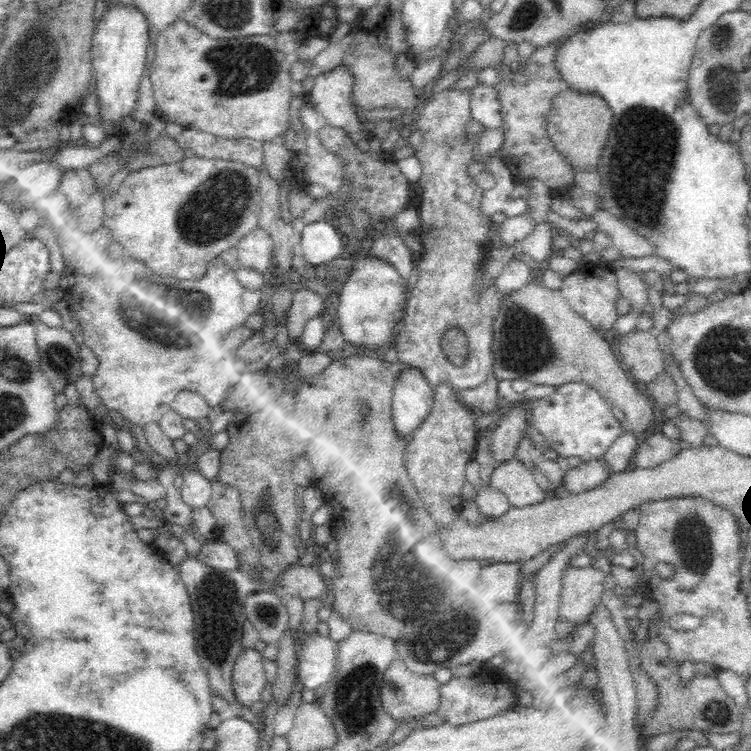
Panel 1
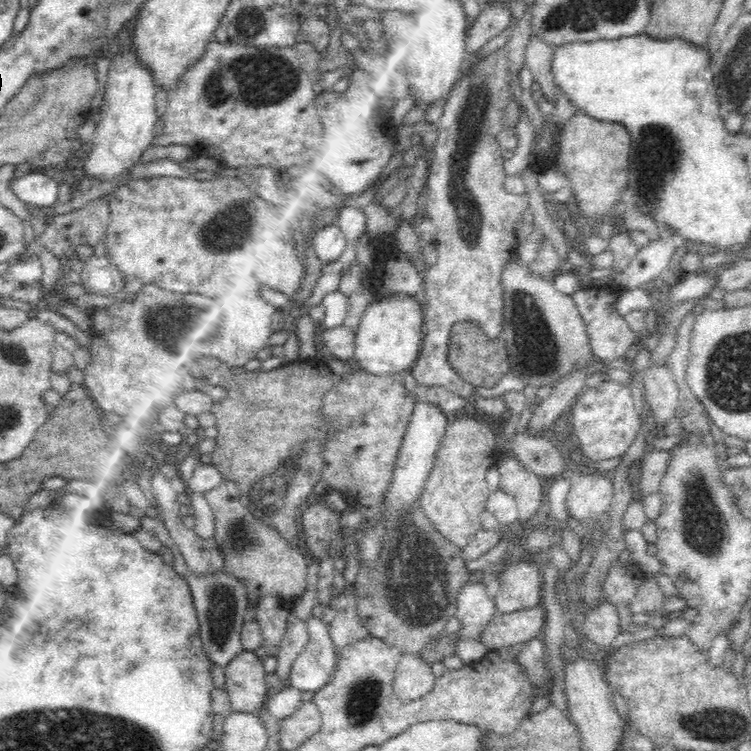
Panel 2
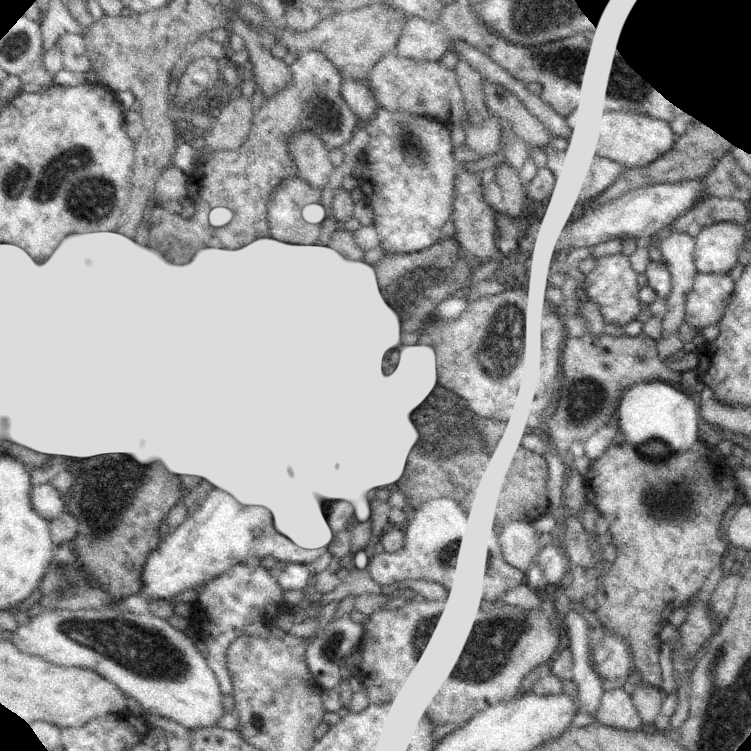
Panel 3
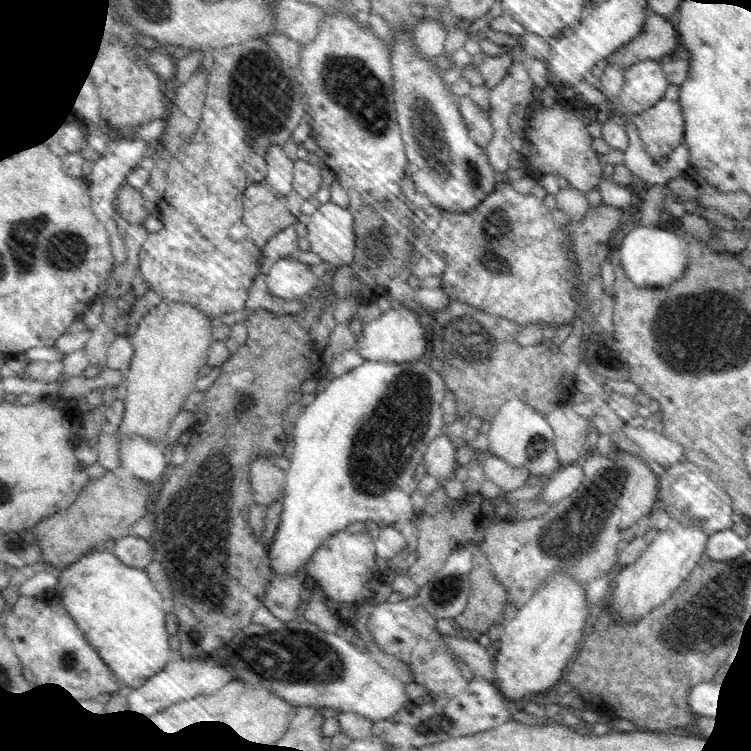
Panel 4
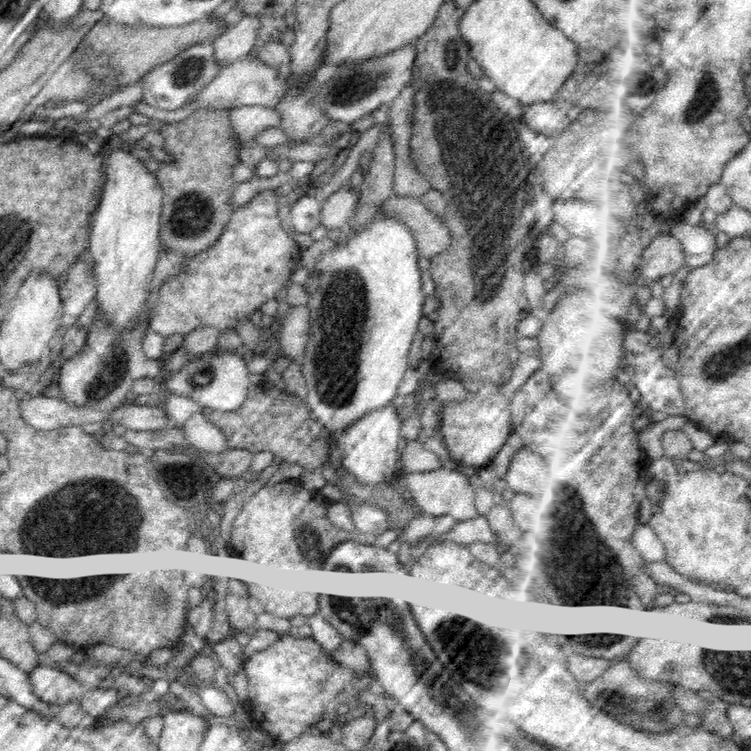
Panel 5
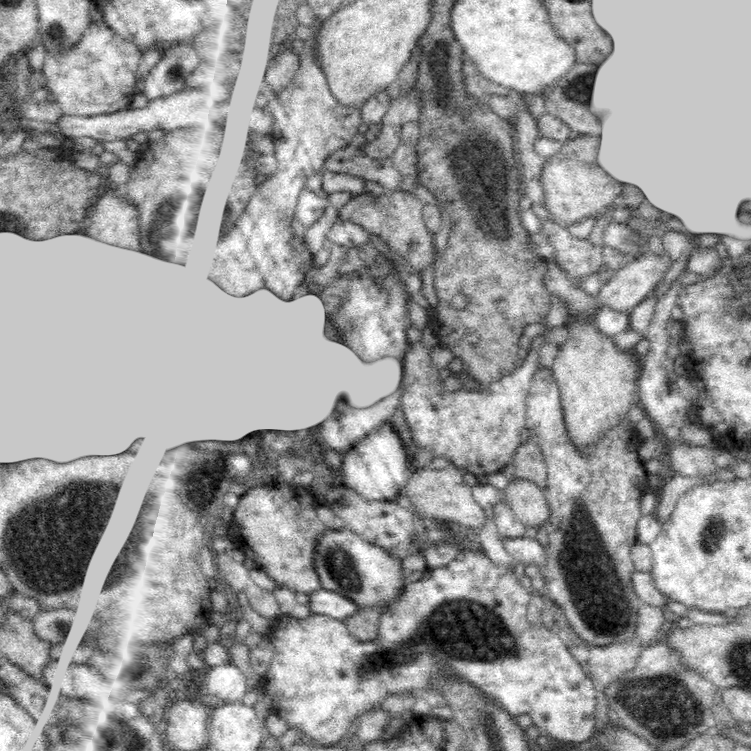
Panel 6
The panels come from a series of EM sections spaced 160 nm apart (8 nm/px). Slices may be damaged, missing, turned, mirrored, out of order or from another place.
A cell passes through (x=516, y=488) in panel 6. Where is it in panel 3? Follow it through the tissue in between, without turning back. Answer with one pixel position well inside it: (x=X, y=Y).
(x=312, y=156)

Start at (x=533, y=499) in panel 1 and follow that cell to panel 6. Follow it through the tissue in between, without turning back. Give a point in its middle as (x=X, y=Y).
(x=439, y=495)

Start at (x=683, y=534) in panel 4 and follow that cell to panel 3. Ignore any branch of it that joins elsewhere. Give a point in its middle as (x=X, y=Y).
(x=510, y=728)

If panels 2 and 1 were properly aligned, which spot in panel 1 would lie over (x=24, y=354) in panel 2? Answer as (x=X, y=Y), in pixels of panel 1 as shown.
(x=21, y=355)

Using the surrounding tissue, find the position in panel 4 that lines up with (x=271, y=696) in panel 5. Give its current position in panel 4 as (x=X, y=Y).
(x=576, y=130)

